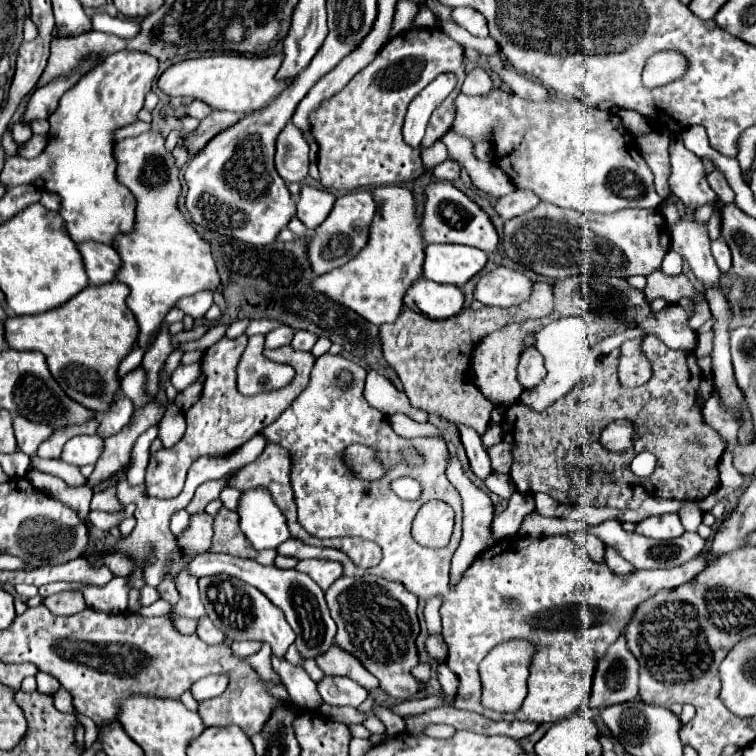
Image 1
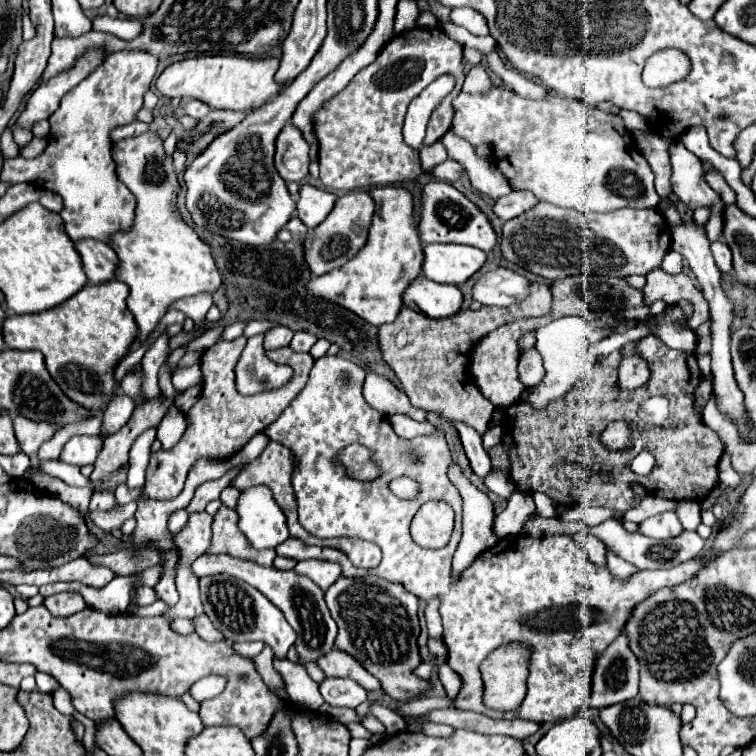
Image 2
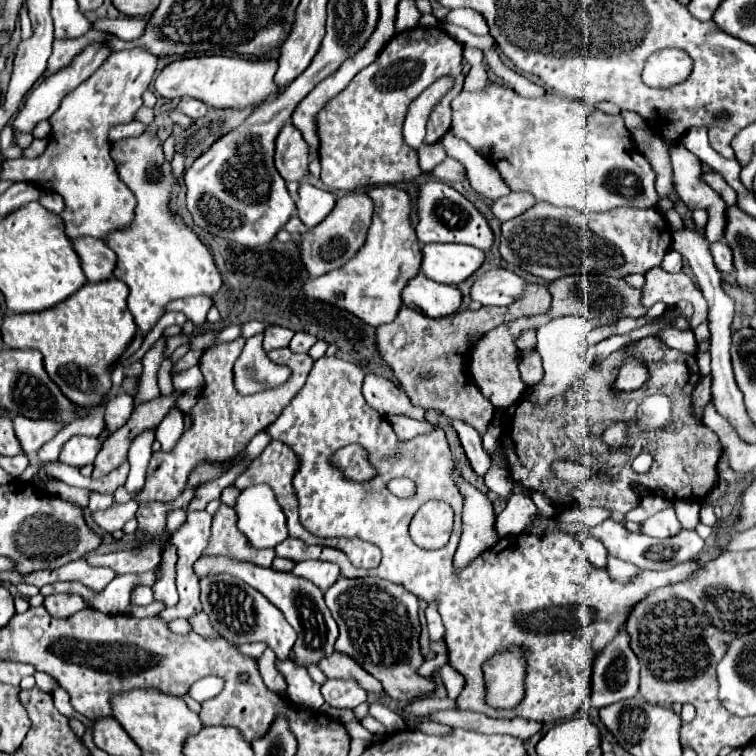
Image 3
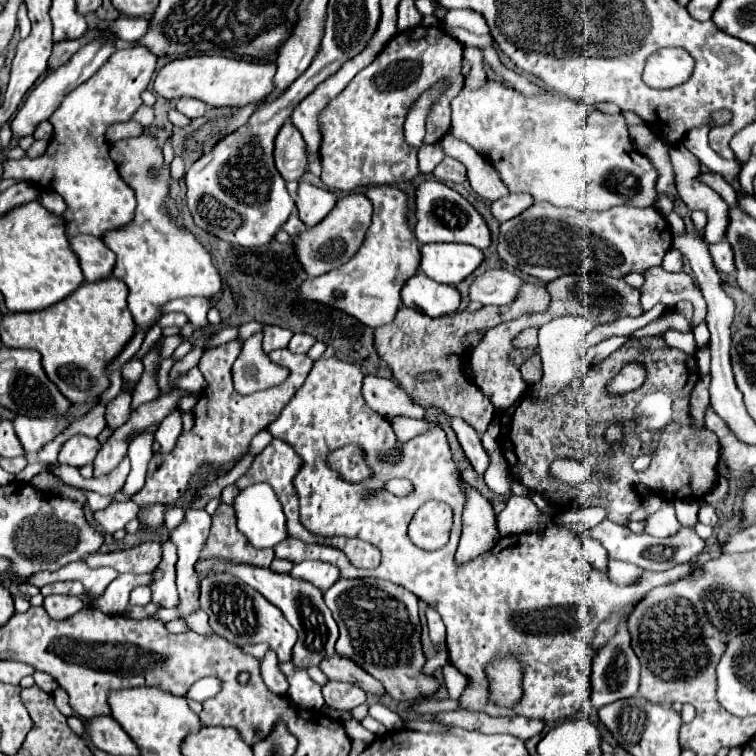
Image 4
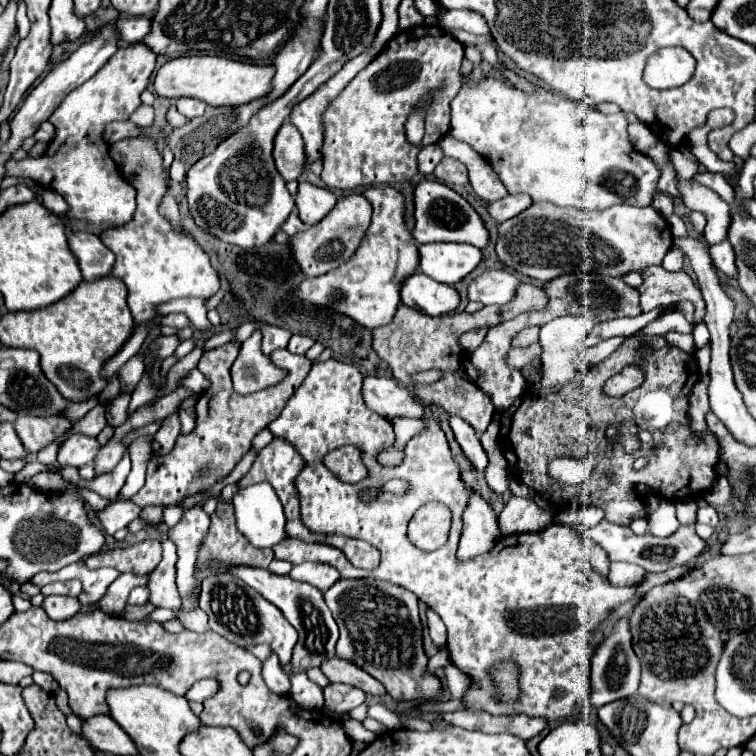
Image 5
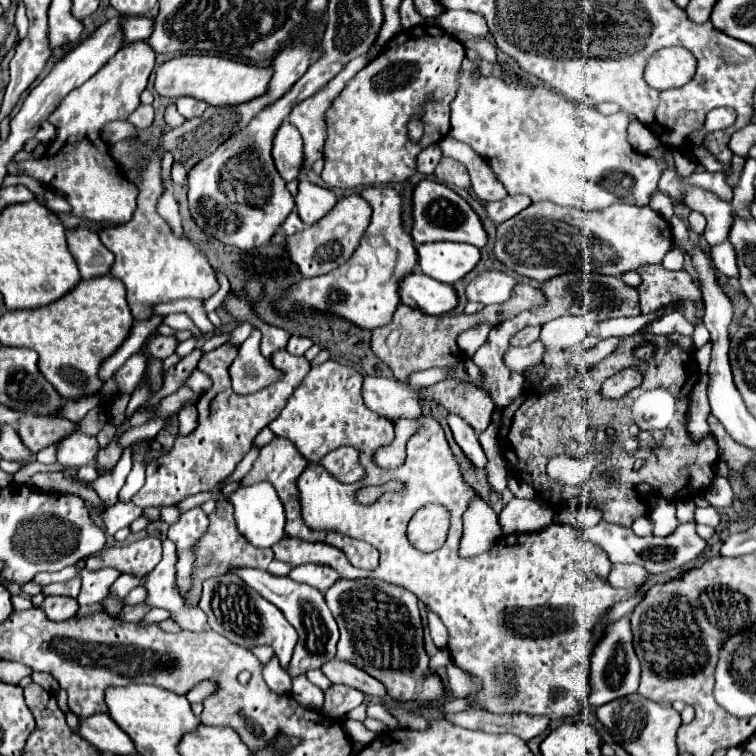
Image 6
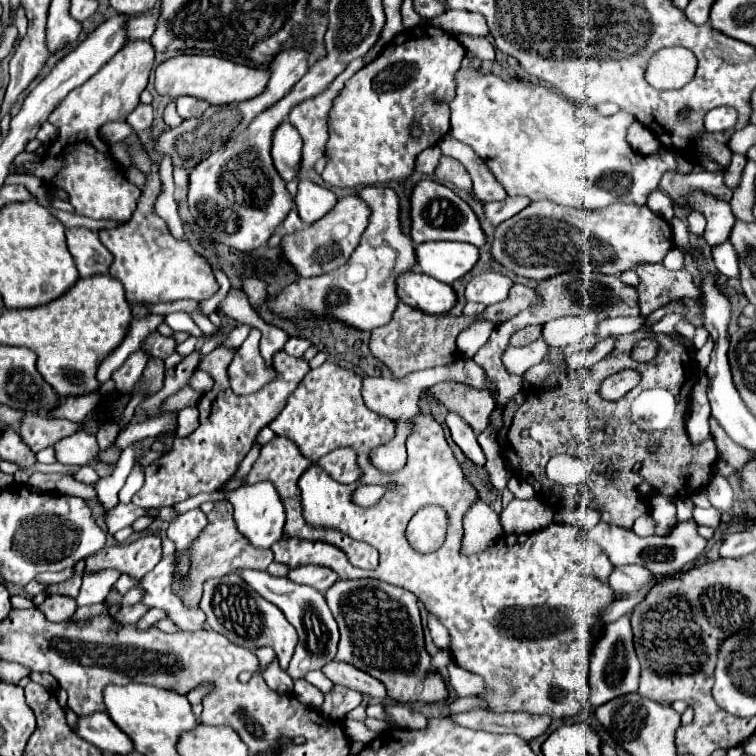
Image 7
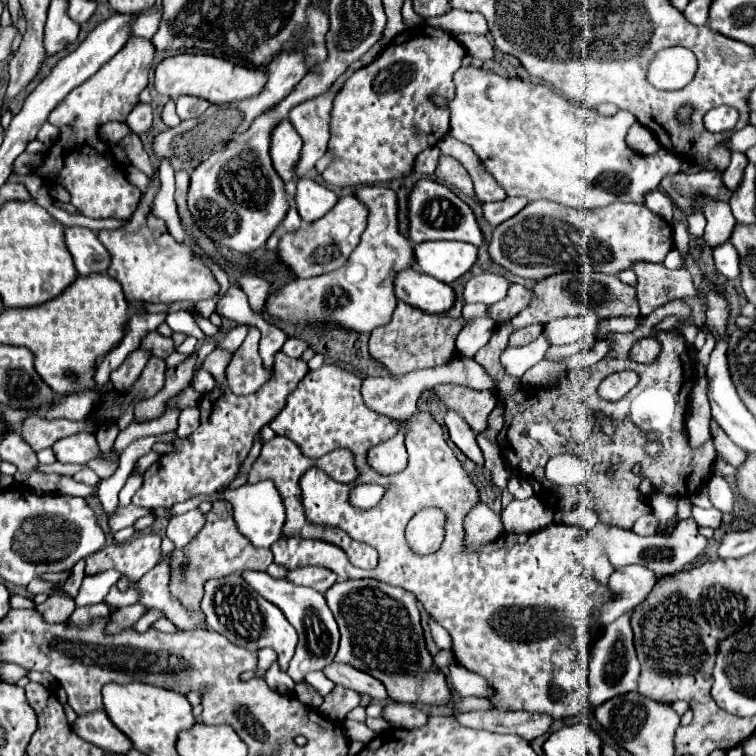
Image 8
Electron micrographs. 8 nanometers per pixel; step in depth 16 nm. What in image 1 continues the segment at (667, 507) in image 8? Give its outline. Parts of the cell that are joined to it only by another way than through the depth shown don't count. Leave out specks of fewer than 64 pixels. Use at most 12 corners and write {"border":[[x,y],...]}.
{"border":[[658,514],[635,533],[657,540],[684,534],[678,514]]}

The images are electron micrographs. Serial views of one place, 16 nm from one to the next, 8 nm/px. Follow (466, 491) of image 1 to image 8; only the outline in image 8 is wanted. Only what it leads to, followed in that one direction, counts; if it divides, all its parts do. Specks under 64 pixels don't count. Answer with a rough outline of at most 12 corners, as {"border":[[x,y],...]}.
{"border":[[478,502],[464,518],[466,552],[494,542],[500,516]]}

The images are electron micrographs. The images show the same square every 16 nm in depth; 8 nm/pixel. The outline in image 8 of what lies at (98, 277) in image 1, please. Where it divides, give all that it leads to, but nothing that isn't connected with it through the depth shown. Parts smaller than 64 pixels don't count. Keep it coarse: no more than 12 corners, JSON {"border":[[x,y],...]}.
{"border":[[66,228],[80,276],[106,274],[110,254],[88,228]]}

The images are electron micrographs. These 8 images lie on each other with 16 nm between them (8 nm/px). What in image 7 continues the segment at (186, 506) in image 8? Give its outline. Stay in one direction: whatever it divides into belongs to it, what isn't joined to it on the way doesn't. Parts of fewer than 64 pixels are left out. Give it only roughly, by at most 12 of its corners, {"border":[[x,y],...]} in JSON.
{"border":[[270,482],[234,492],[200,493],[173,506],[178,514],[228,500],[238,530],[270,548],[284,532],[284,506]]}

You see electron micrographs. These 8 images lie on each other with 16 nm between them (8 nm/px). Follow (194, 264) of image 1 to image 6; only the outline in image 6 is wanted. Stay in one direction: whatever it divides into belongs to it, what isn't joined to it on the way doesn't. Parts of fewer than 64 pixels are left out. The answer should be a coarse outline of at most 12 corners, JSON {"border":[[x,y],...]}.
{"border":[[140,138],[116,142],[124,174],[140,172],[138,208],[100,232],[116,256],[134,320],[220,284],[208,256],[156,212],[162,156]]}

